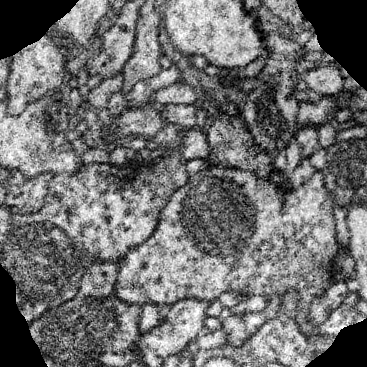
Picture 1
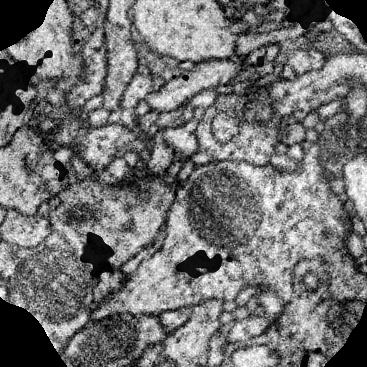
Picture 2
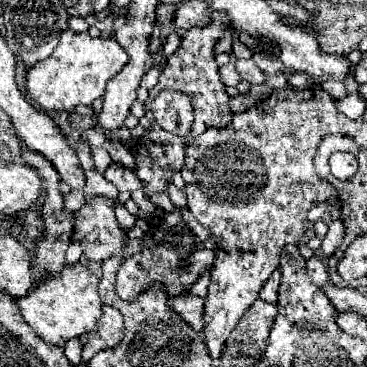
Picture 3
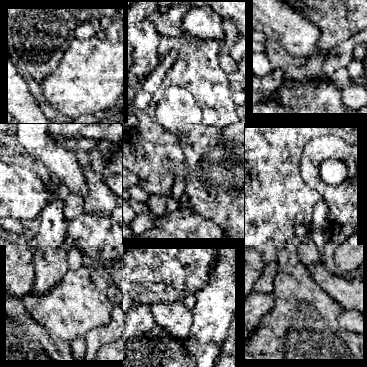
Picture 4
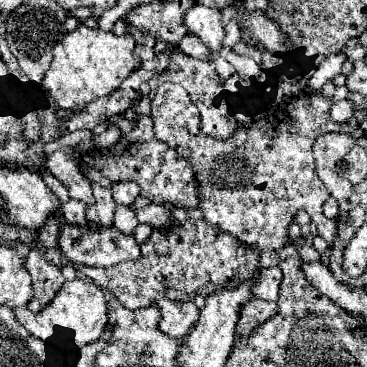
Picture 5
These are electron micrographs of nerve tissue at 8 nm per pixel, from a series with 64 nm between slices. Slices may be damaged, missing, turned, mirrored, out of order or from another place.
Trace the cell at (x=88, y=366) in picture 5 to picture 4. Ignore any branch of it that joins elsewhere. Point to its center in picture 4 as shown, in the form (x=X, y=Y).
(x=116, y=328)

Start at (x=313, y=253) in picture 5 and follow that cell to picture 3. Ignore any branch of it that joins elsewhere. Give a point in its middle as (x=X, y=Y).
(x=317, y=270)

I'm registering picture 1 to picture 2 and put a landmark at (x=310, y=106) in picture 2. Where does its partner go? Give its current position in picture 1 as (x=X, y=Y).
(x=321, y=130)

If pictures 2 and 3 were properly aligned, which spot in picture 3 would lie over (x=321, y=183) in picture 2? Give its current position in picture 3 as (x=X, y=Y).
(x=281, y=87)

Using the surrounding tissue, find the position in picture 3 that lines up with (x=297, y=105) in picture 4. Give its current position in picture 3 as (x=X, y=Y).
(x=289, y=114)

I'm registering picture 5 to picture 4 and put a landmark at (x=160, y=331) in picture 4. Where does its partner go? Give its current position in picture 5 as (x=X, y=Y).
(x=170, y=327)

